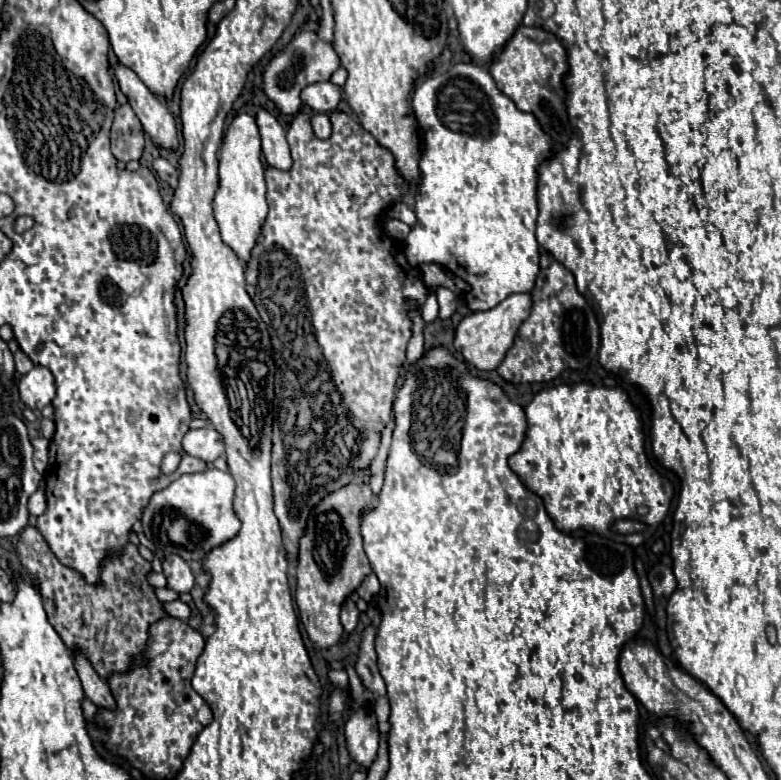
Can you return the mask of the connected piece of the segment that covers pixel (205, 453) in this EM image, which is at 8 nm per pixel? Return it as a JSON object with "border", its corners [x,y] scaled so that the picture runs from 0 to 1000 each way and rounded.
{"border":[[[257,549],[257,551],[242,551],[234,559],[232,574],[237,582],[257,587],[260,592],[270,595],[275,587],[288,582],[288,572],[283,564],[283,556],[273,549]]]}

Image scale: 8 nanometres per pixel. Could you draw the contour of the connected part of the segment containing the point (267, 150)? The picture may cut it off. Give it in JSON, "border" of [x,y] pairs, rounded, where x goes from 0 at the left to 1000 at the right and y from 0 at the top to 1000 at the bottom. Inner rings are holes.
{"border":[[[337,138],[329,144],[327,154],[329,154],[332,172],[334,172],[334,190],[342,203],[342,210],[350,215],[360,215],[360,218],[370,215],[375,205],[370,200],[370,185],[365,179],[362,162],[355,156],[350,146],[344,146]]]}

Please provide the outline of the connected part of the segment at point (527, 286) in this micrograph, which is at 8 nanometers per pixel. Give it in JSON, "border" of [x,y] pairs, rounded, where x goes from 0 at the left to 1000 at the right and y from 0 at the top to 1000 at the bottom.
{"border":[[[590,79],[590,82],[580,82],[570,95],[562,97],[552,97],[544,100],[529,118],[529,146],[536,156],[536,162],[542,164],[542,179],[544,179],[544,190],[536,205],[536,236],[531,238],[531,262],[529,262],[529,272],[534,274],[534,287],[531,292],[524,297],[521,308],[519,308],[519,328],[524,333],[524,338],[534,341],[542,336],[557,336],[565,338],[570,346],[575,346],[577,351],[593,356],[595,362],[603,364],[603,372],[593,377],[595,390],[601,392],[601,397],[611,400],[611,397],[626,397],[631,392],[636,392],[644,382],[649,382],[652,377],[659,374],[680,374],[682,372],[682,359],[688,356],[690,349],[690,313],[685,308],[685,282],[688,282],[688,213],[706,200],[706,179],[703,174],[693,167],[688,151],[677,144],[667,144],[657,128],[652,128],[631,105],[626,90],[611,79]]]}

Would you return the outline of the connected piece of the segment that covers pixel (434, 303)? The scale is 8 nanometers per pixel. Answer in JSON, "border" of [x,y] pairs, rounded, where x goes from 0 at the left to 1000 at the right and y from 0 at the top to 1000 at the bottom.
{"border":[[[551,374],[540,394],[540,408],[545,415],[549,415],[561,406],[562,391],[558,377]]]}

